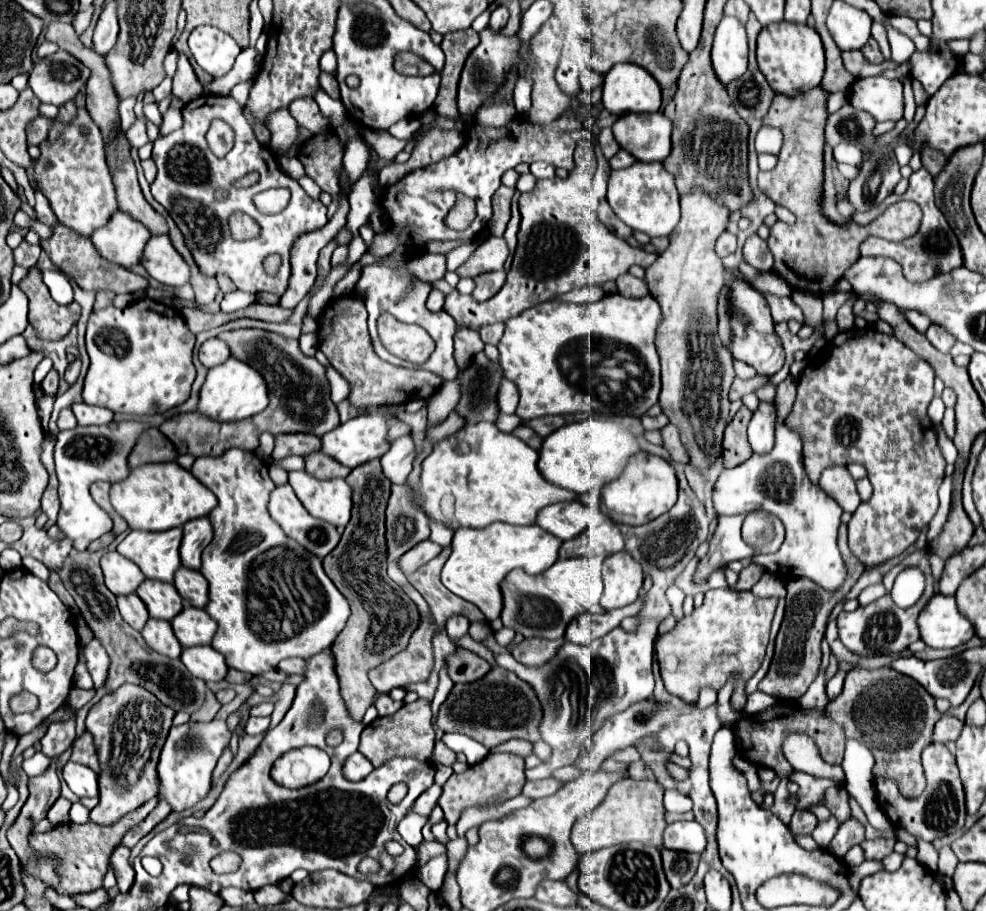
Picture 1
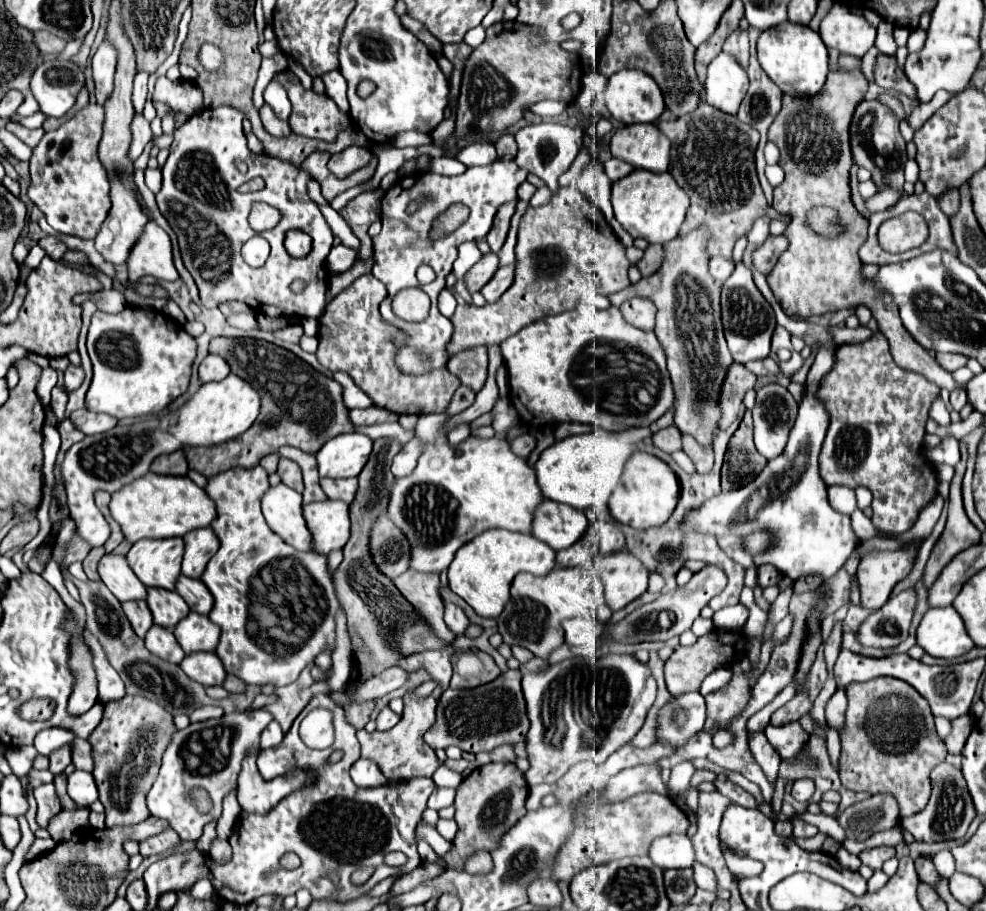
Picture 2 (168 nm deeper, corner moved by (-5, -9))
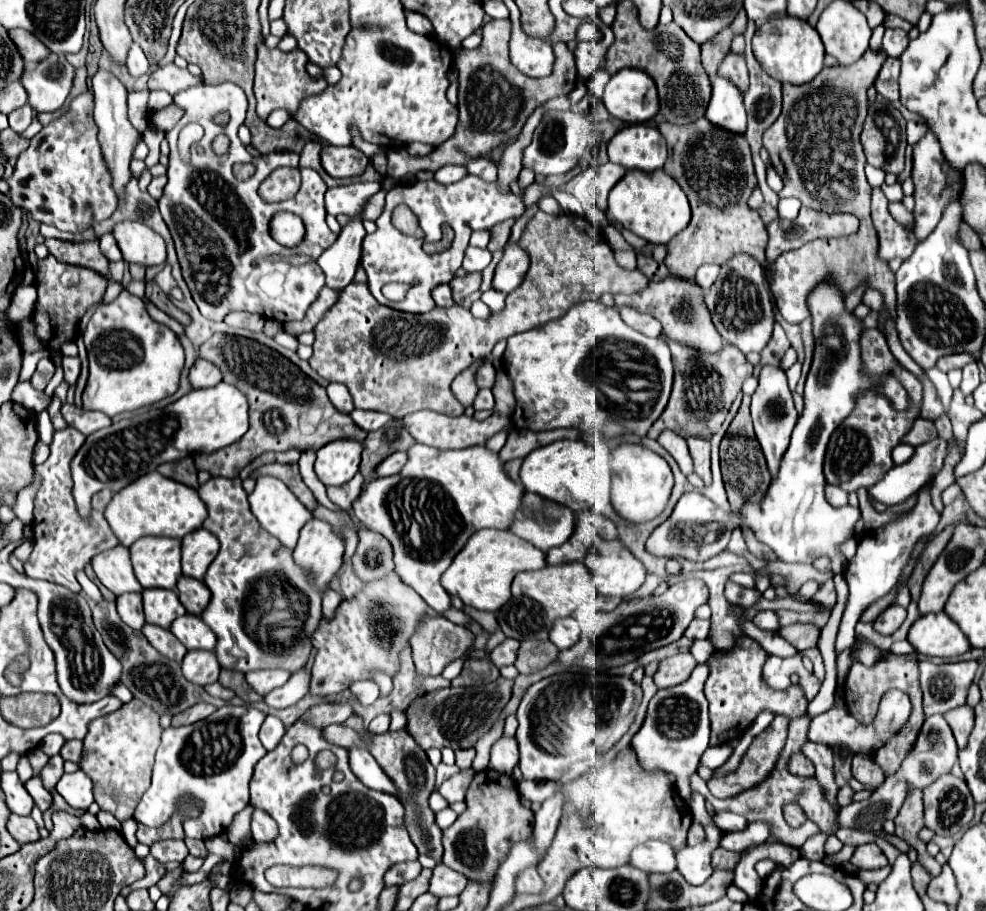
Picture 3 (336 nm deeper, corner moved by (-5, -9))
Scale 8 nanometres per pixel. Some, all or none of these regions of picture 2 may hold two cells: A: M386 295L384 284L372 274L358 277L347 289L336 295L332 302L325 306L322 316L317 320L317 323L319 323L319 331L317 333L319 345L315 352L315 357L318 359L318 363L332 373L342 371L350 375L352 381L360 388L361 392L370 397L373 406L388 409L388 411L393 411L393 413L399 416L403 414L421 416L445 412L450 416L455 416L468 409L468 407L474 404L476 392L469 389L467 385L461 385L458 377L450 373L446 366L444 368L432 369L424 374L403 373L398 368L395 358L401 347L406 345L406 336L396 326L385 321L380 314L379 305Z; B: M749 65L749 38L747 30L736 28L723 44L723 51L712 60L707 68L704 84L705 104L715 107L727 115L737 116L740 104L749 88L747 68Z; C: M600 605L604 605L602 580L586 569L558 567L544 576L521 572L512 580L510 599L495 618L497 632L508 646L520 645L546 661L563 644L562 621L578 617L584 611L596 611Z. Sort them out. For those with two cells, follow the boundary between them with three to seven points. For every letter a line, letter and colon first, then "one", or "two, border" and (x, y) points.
A: two, border (460, 384), (453, 392), (447, 409), (444, 411)
B: two, border (723, 51), (731, 55), (746, 70)
C: one

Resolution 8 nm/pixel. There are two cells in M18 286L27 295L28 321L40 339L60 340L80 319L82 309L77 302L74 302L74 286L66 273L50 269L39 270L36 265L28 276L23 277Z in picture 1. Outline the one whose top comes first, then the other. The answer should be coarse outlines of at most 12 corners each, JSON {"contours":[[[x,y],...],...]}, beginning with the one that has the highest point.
{"contours":[[[37,265],[18,286],[40,339],[60,340],[80,319],[53,300]],[[39,270],[55,302],[74,302],[74,286],[66,273]]]}

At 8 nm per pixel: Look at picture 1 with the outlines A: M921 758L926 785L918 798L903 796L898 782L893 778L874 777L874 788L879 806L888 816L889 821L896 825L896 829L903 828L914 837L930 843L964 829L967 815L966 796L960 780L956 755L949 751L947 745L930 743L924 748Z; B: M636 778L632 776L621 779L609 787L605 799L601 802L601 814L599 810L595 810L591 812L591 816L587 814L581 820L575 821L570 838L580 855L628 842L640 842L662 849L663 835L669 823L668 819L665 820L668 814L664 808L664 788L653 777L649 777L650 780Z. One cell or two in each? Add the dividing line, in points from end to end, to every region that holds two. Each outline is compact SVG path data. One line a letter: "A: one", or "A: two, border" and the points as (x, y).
A: one
B: one

